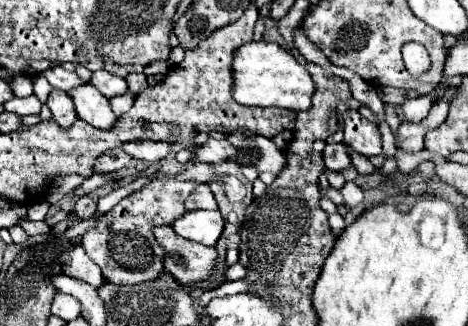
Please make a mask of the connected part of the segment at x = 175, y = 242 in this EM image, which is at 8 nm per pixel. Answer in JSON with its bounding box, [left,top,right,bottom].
[154,226,216,284]

